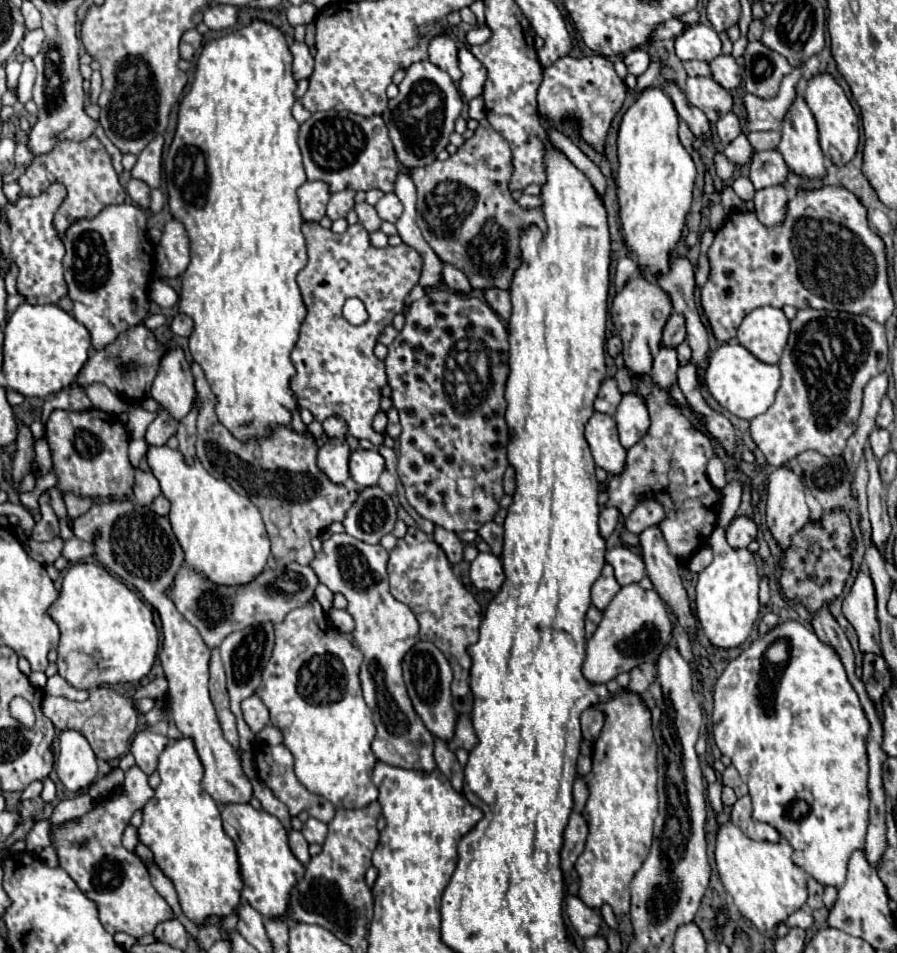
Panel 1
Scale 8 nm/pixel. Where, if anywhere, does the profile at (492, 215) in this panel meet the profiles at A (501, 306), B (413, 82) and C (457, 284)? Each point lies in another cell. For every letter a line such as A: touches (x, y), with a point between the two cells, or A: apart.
A: touches (495, 287)
B: touches (424, 166)
C: touches (463, 273)

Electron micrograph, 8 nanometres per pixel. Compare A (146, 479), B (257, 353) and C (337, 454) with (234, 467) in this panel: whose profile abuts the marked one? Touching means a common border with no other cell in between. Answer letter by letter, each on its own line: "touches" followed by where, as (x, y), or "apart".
A: apart
B: touches (218, 417)
C: touches (323, 472)

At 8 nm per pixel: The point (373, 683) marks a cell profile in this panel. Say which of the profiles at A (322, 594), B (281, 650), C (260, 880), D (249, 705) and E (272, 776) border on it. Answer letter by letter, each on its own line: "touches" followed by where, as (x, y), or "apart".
A: touches (327, 587)
B: touches (363, 696)
C: apart
D: apart
E: apart

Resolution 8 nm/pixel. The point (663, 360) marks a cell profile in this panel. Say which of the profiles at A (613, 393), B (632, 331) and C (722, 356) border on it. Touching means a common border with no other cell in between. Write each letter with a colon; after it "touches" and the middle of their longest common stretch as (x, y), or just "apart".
A: apart
B: touches (653, 358)
C: apart

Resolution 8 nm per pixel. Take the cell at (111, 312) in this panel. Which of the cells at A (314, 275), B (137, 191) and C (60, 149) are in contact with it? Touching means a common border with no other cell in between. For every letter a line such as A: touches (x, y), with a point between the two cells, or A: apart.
A: apart
B: touches (137, 205)
C: touches (92, 217)

